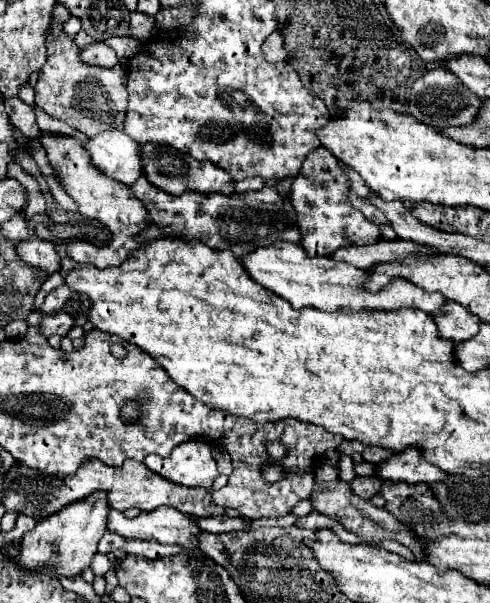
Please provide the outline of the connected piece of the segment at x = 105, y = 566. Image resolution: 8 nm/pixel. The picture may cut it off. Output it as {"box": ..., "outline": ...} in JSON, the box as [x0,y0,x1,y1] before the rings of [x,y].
{"box":[91,553,112,577],"outline":[[[96,553],[91,562],[91,569],[95,577],[104,577],[107,571],[111,568],[112,564],[108,558],[100,553]]]}

